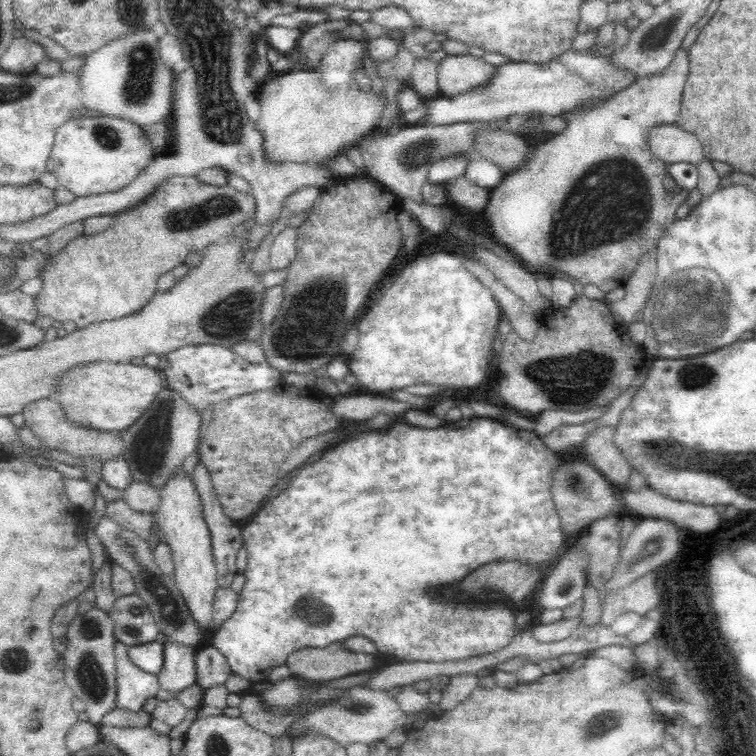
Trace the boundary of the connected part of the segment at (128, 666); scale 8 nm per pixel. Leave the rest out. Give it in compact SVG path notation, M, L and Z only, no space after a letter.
M116 639L115 658L117 664L118 709L142 711L150 698L156 697L160 689L157 675L140 670L129 658L127 646Z

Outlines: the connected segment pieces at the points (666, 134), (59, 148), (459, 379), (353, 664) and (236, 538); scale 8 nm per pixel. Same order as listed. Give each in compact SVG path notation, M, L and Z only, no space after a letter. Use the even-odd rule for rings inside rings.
M676 124L652 126L648 142L652 153L668 165L677 162L697 165L706 157L698 137Z
M85 116L70 118L57 128L47 170L74 196L88 196L120 190L154 157L150 139L140 125L111 116Z
M436 252L419 256L398 271L392 286L379 299L370 302L368 311L358 317L359 323L353 325L359 339L358 347L347 358L349 372L356 376L360 385L376 393L414 384L442 384L457 390L466 386L476 388L486 380L488 358L494 354L494 336L502 316L494 295L469 272L460 255Z
M338 641L326 648L304 647L292 652L286 662L294 677L308 682L327 682L356 672L378 669L376 658L350 652Z
M201 460L196 464L191 476L193 476L196 489L198 489L200 502L203 506L204 518L210 531L213 559L217 570L217 583L222 588L228 588L234 580L234 575L237 573L236 554L243 546L242 530L238 528L238 526L234 524L234 521L229 516L226 516L226 513L223 511L217 493L215 492L215 487L212 484L210 473L208 473L206 465L204 465Z

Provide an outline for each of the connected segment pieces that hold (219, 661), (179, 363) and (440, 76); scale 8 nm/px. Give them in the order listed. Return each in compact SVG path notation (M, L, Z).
M204 646L195 653L196 683L204 690L222 684L233 672L226 657L212 646Z
M217 345L182 346L174 352L158 355L158 358L160 360L155 369L163 385L181 394L189 406L202 411L210 404L215 405L226 398L274 388L283 380L284 374L272 368L266 360L262 364L252 364L236 355L230 347Z
M470 54L446 55L437 66L437 85L446 97L479 89L495 73L495 66Z

